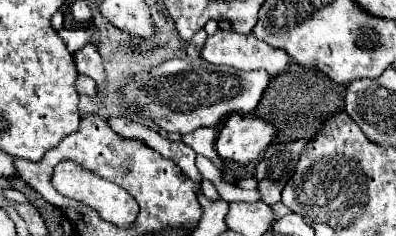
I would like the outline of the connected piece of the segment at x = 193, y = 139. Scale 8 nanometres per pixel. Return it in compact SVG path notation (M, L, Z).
M202 127L196 129L194 133L188 133L182 137L182 141L192 147L196 153L202 153L204 157L208 157L221 171L225 168L225 163L220 157L216 149L214 149L214 141L216 141L216 129L214 127Z

